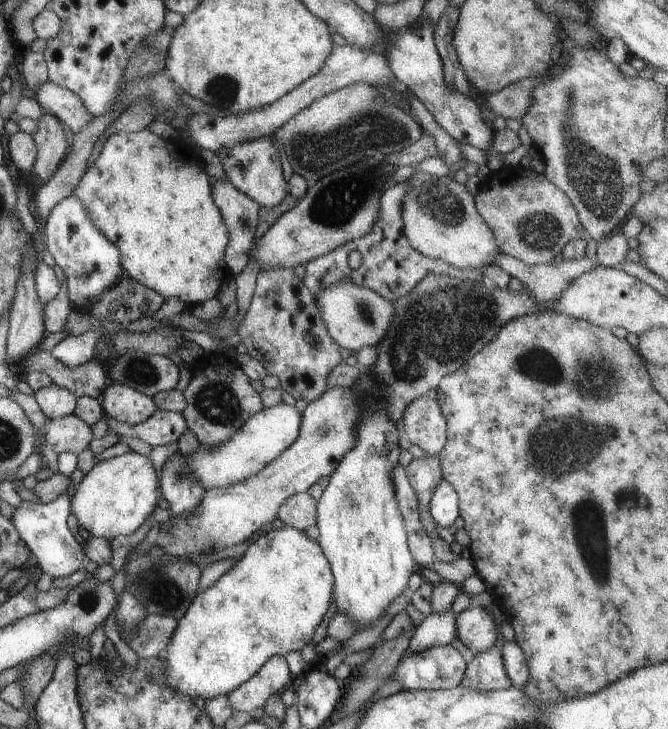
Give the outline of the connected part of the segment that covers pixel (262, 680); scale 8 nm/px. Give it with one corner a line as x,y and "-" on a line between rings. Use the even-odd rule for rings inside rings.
273,654
246,682
227,694
233,711
252,712
263,708
272,695
291,687
295,679
290,673
285,655

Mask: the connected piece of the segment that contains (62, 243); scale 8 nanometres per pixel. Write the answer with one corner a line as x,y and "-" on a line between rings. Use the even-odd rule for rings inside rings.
71,194
52,208
42,233
46,235
47,249
55,264
64,271
69,298
77,309
89,312
92,300
96,300
100,292
114,288
122,279
124,267
118,246
90,220
90,210
78,200
78,196

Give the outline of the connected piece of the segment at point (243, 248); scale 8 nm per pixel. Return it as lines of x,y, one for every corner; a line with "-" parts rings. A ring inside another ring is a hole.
214,179
211,182
212,198
216,202
216,206
220,208
220,214
224,218
224,224
230,232
230,242
226,246
226,264
228,268
233,272
234,276
240,274
250,259
248,252
252,248
254,239
256,238
256,229
260,220
260,209
258,202
252,200
246,194
240,192
231,181
227,179
217,180

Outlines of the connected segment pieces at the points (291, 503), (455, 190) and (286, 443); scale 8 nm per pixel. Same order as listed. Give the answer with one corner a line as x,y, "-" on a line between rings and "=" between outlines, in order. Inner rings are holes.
307,492
292,495
279,506
278,517
288,527
306,530
317,522
317,499
=
416,171
406,179
408,190
402,200
404,234
410,246
419,253
436,260
444,260
458,268
478,268
496,263
500,251
494,234
477,212
476,197
468,191
468,184
459,183
448,175
434,176
=
286,403
266,407
244,422
244,426
237,430
228,442
212,450
200,444
189,456
182,455
184,464
192,472
192,476
202,484
202,488
226,488
236,482
244,482
250,476
258,474
262,468
266,468
266,464
270,464
294,444
299,435
302,416
295,406

